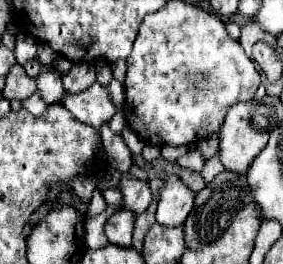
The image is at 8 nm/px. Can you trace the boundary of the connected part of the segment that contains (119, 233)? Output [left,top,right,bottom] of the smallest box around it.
[104,209,136,247]

